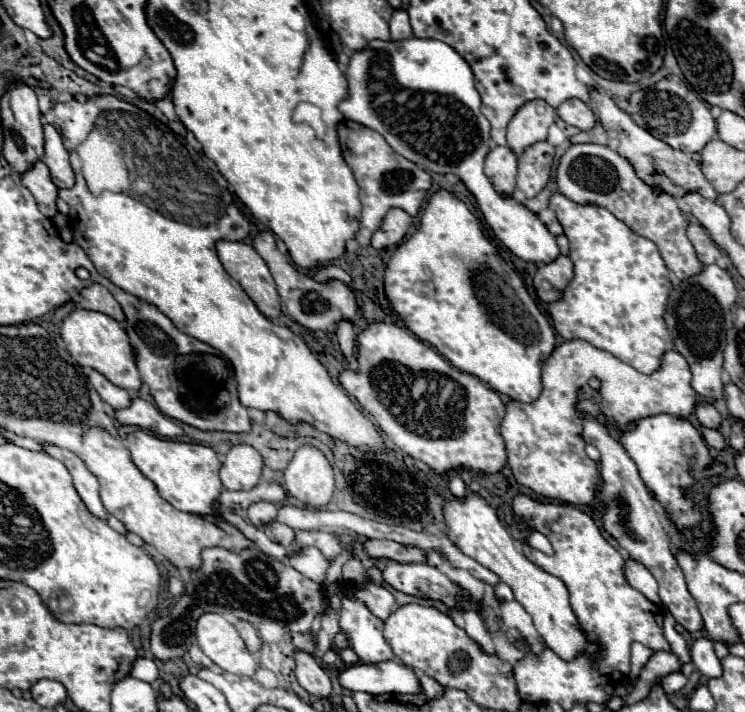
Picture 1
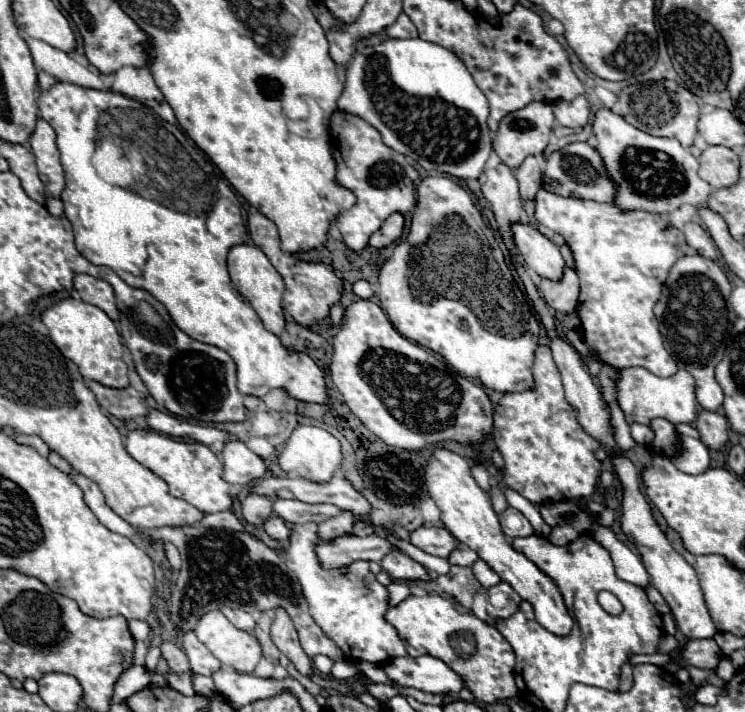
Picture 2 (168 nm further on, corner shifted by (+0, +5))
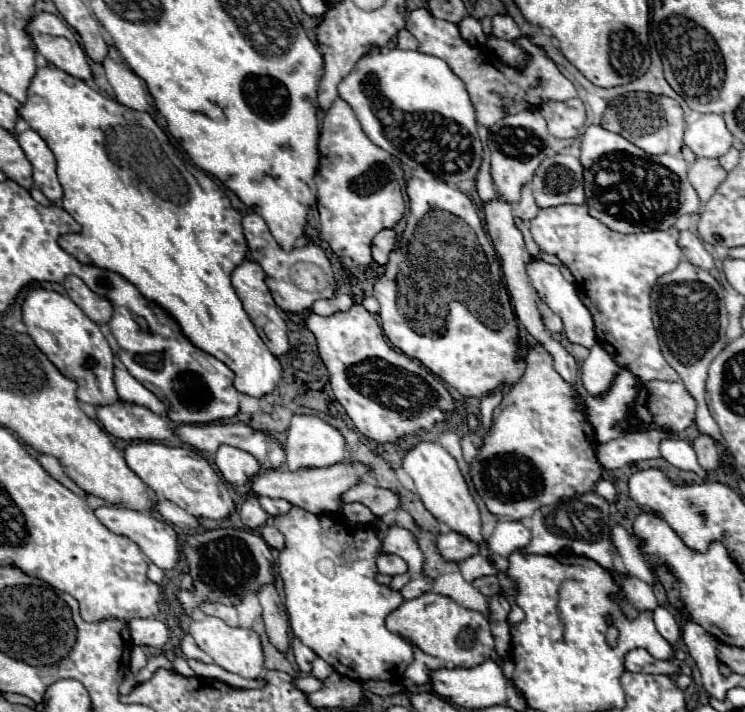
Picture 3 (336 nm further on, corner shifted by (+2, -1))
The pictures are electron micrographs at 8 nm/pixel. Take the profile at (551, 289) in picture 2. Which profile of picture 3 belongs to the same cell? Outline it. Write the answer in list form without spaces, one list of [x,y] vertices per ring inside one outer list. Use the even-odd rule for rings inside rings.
[[[538,301],[538,309],[542,313],[544,325],[552,331],[552,333],[562,333],[562,319],[558,319],[558,315],[554,315],[554,311],[550,311],[550,307],[546,307],[546,303]]]

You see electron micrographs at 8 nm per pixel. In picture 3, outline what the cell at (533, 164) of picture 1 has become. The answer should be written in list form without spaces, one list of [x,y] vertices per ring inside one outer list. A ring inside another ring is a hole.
[[[526,185],[526,187],[522,187],[522,199],[514,205],[514,215],[520,217],[520,219],[530,221],[530,219],[534,219],[536,213],[538,213],[538,205],[534,201],[530,185]]]

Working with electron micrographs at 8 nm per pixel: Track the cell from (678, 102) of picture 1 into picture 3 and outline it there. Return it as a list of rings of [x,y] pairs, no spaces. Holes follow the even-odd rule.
[[[634,91],[634,93],[614,97],[608,103],[608,109],[606,109],[600,125],[608,131],[620,133],[622,137],[626,137],[634,145],[642,147],[650,155],[660,155],[660,153],[678,155],[684,145],[684,129],[686,129],[684,111],[676,99],[670,99],[664,95]]]

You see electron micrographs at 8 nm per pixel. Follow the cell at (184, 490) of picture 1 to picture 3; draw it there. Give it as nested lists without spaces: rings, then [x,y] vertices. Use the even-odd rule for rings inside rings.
[[[134,441],[124,451],[128,467],[160,497],[180,505],[188,513],[200,519],[224,519],[232,509],[224,479],[212,469],[212,465],[196,451],[184,447],[168,447],[158,441]]]

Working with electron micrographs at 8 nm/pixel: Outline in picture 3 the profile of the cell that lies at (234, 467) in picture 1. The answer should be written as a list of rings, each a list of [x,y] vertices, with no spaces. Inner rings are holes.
[[[222,445],[216,451],[214,463],[220,469],[222,477],[232,487],[248,485],[250,479],[254,479],[254,475],[258,475],[258,471],[260,471],[260,463],[256,461],[256,457],[252,457],[246,451],[240,451],[236,447],[228,447],[228,445]]]

